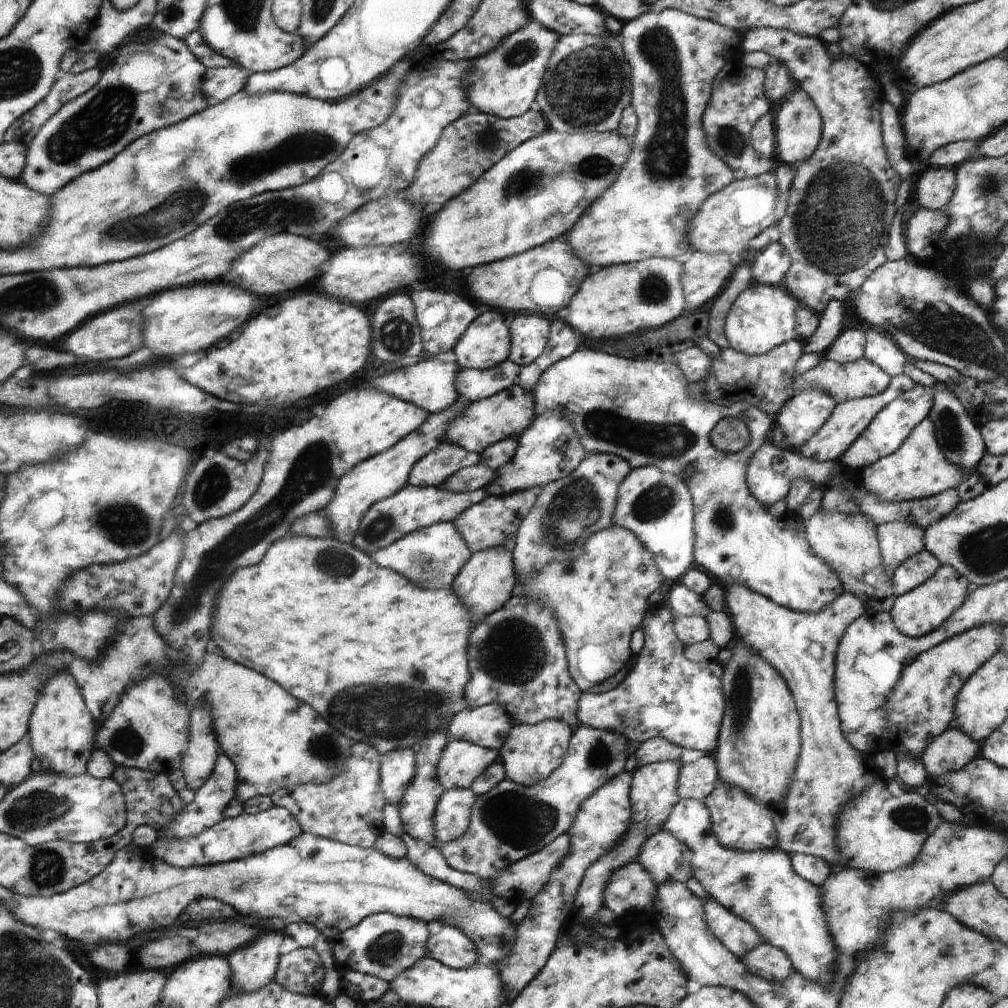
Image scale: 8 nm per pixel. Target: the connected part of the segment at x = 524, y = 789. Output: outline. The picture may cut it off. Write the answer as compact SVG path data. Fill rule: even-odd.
M586 725L574 726L564 762L554 769L548 778L544 778L538 784L524 786L506 777L488 792L477 795L476 802L472 806L468 830L460 838L440 845L438 847L440 854L450 868L474 874L485 881L494 878L498 872L510 868L512 864L539 852L553 842L554 838L568 832L581 804L587 798L590 798L598 788L602 788L606 782L610 782L612 778L625 771L625 762L630 756L626 748L628 742L629 740L622 734L610 730L596 730Z

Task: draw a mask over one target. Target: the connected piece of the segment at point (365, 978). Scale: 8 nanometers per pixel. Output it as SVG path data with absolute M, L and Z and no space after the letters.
M341 970L340 975L343 988L351 990L357 999L365 1003L380 1001L390 988L390 982L374 975L346 970Z

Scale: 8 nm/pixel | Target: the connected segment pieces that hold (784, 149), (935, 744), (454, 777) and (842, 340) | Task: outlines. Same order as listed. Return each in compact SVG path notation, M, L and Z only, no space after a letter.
M796 86L796 90L786 96L786 100L780 104L776 114L776 127L774 127L774 156L789 166L797 167L810 158L822 140L823 121L820 117L812 98L804 90Z
M947 729L926 746L921 762L930 779L962 770L978 757L980 746L962 730Z
M455 739L446 745L441 754L437 777L445 790L468 789L495 761L500 761L499 750L484 748L464 739Z
M846 330L840 333L836 341L829 346L825 355L829 360L838 363L850 363L864 358L864 330Z

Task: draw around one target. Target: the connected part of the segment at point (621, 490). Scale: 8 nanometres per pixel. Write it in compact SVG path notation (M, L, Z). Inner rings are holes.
M646 466L632 468L630 473L618 486L618 498L614 506L614 516L612 516L613 526L618 526L632 532L652 556L652 560L662 574L664 580L676 580L684 575L694 563L694 512L690 490L686 484L674 476L666 474L656 468L656 466Z

